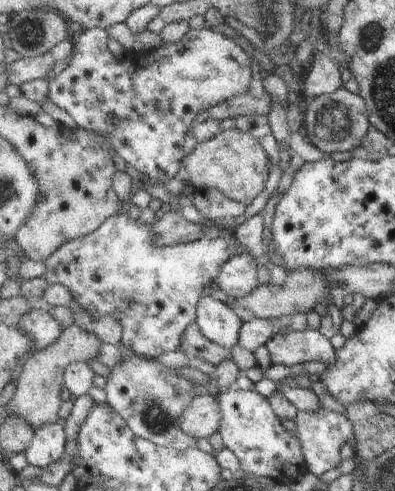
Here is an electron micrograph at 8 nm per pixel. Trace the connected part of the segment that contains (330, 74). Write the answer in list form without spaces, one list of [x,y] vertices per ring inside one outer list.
[[[313,53],[311,68],[303,80],[299,97],[305,101],[330,94],[339,88],[338,70],[326,53]]]

